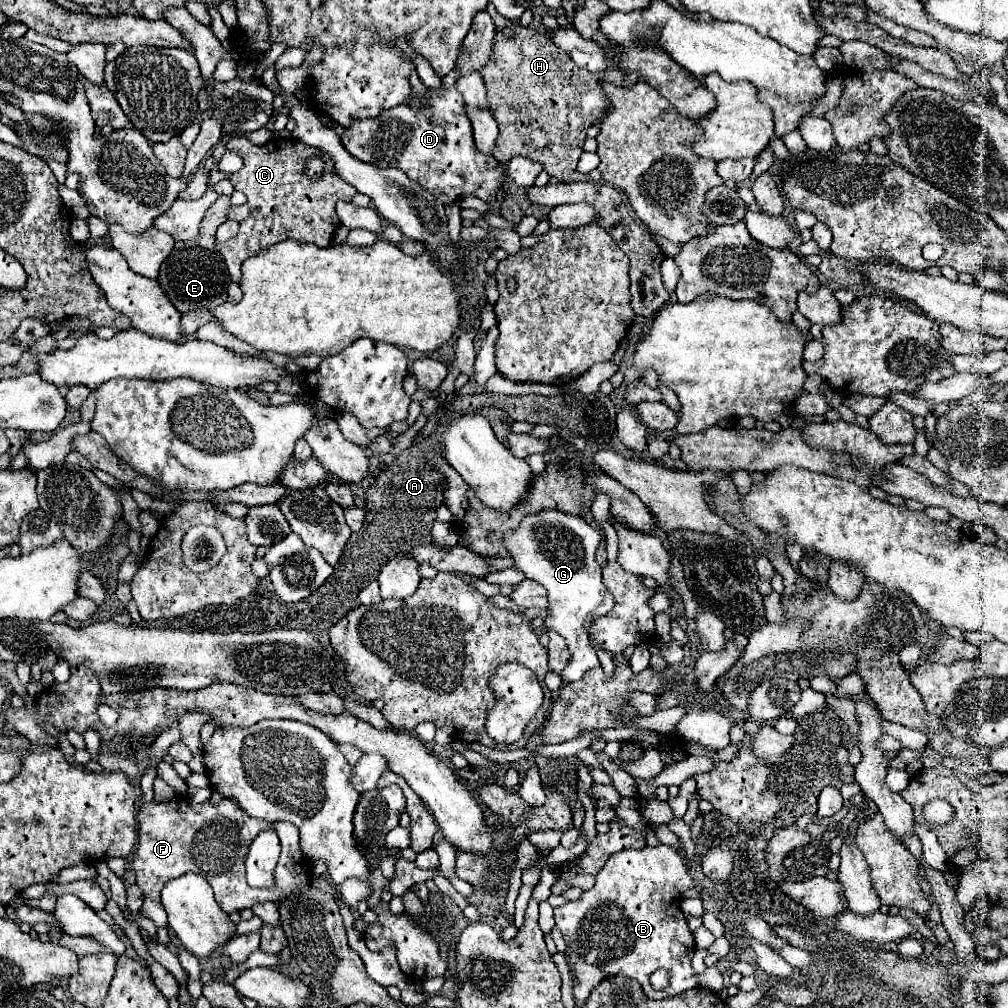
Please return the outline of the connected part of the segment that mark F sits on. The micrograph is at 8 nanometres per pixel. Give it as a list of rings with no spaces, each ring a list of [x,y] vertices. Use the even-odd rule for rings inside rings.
[[[185,794],[167,802],[149,802],[137,814],[137,848],[131,856],[131,870],[137,876],[137,886],[143,896],[161,904],[161,888],[165,882],[181,874],[201,874],[213,888],[217,904],[229,914],[235,910],[251,910],[263,902],[279,902],[289,894],[297,894],[303,884],[311,880],[311,860],[305,858],[299,846],[297,826],[277,822],[277,836],[281,840],[281,856],[275,870],[275,888],[251,888],[245,880],[245,858],[253,838],[269,828],[269,824],[249,818],[237,802],[223,798],[219,804],[201,802],[191,804]]]

